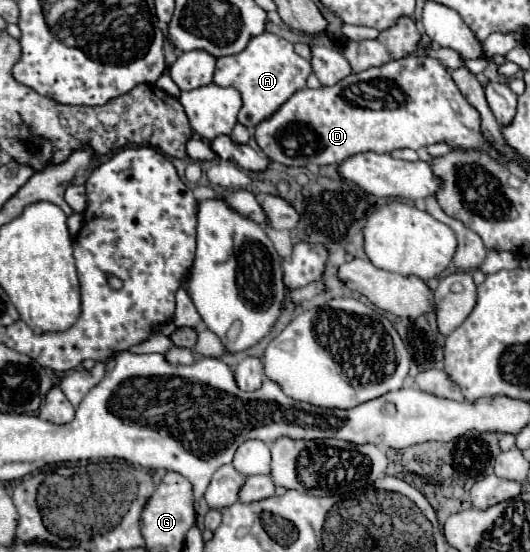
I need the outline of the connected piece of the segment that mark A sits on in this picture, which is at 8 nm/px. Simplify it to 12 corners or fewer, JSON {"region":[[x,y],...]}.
{"region":[[273,33],[219,57],[213,83],[237,87],[255,129],[307,85],[311,63]]}

